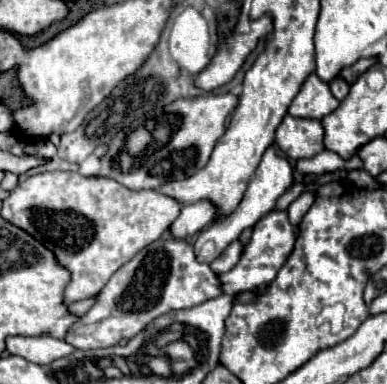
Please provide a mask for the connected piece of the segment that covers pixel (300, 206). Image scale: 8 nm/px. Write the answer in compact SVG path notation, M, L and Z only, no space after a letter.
M304 191L304 193L300 193L300 195L290 203L288 213L290 213L290 223L292 223L294 227L298 227L302 215L308 211L308 207L312 205L312 201L314 201L314 193L312 193L312 191Z

